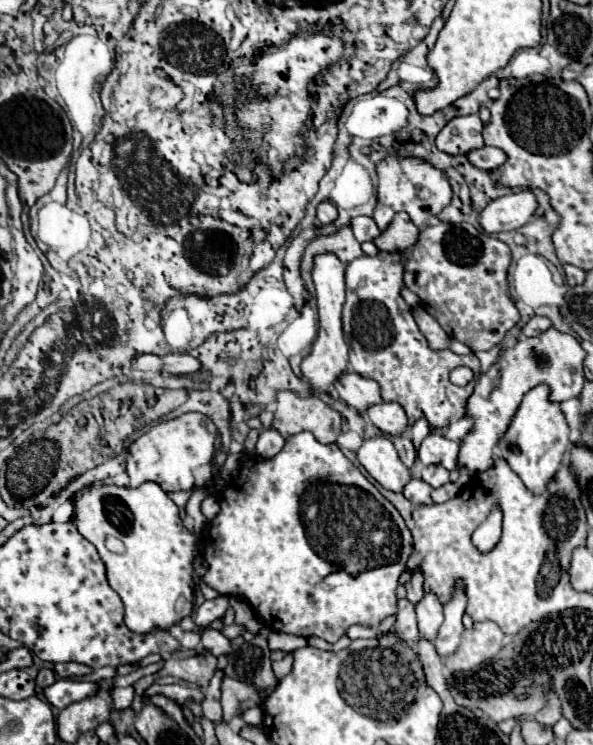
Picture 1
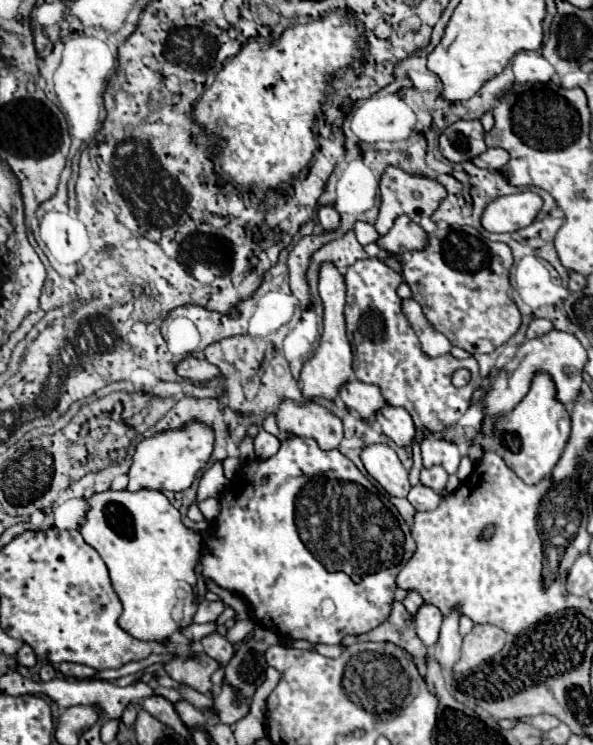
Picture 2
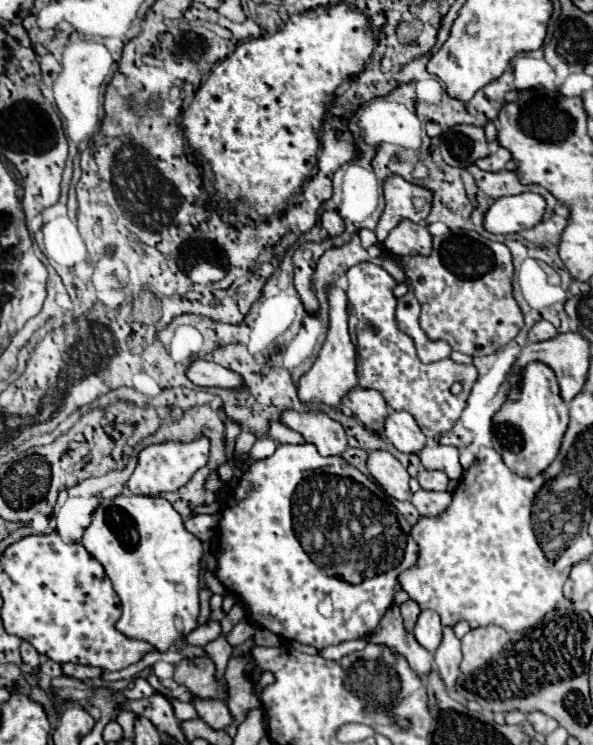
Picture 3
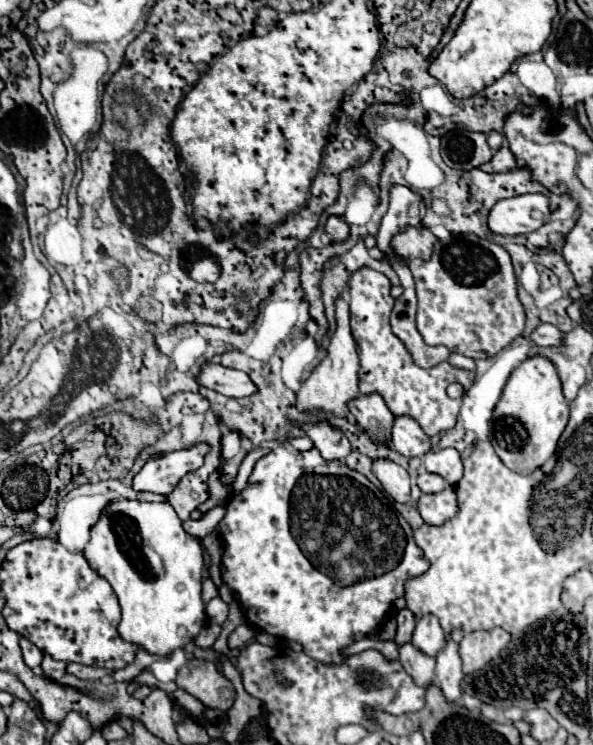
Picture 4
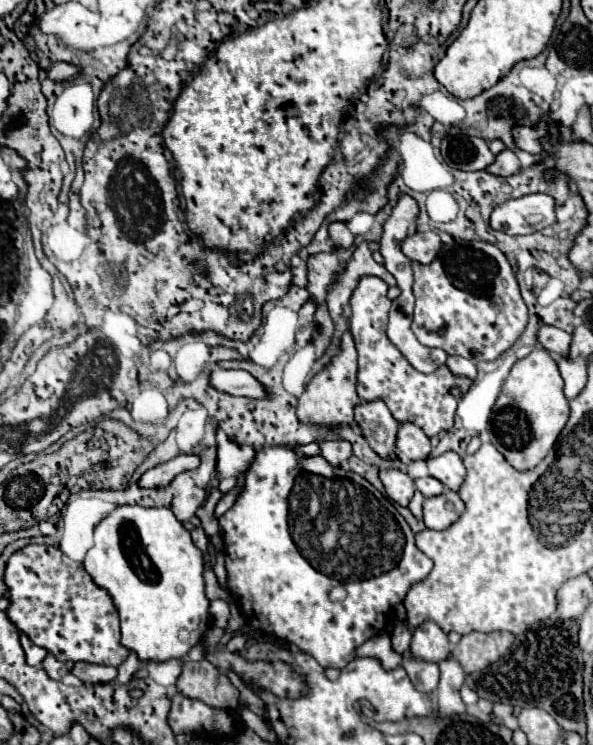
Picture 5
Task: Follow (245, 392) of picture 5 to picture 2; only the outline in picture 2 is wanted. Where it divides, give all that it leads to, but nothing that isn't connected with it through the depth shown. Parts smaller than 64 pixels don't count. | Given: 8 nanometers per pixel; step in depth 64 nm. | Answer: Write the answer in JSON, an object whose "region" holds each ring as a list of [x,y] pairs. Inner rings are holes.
{"region":[[[188,356],[186,360],[182,360],[178,364],[178,374],[182,378],[188,378],[192,382],[200,382],[200,384],[208,384],[212,382],[214,378],[222,378],[222,372],[220,368],[216,368],[214,364],[206,362],[206,360],[200,360],[200,358],[194,358],[194,356]]]}

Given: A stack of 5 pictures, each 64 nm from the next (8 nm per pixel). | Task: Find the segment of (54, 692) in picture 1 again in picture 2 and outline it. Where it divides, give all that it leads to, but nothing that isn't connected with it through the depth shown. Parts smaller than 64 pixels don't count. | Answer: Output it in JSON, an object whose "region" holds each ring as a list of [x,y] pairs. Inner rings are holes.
{"region":[[[56,678],[40,686],[42,686],[40,694],[50,696],[62,708],[90,704],[100,708],[102,712],[116,712],[116,718],[122,716],[124,708],[130,702],[136,704],[154,694],[150,684],[144,684],[140,680],[126,688],[102,680],[68,680],[68,678]]]}

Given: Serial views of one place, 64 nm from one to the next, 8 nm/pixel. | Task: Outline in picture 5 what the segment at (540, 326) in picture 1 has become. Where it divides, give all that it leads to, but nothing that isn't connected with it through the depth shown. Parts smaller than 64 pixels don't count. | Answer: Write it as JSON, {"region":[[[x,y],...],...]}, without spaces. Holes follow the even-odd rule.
{"region":[[[542,326],[538,332],[538,344],[560,358],[568,358],[570,342],[572,342],[572,336],[554,326]]]}

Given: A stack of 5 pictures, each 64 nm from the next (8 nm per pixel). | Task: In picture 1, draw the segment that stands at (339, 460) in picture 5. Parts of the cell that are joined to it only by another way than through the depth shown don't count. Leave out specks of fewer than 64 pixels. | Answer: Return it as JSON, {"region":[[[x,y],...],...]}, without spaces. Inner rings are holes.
{"region":[[[278,392],[274,428],[282,436],[312,432],[320,444],[334,444],[342,432],[342,416],[318,396],[298,398],[294,392]]]}

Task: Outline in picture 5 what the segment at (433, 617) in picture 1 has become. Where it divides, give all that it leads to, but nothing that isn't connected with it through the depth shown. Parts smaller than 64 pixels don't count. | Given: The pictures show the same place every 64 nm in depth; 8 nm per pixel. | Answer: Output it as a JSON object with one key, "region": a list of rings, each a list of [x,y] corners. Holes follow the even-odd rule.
{"region":[[[424,622],[412,634],[410,652],[412,652],[412,658],[416,658],[416,660],[438,664],[448,658],[450,642],[448,642],[448,636],[444,632],[440,632],[438,624]]]}

